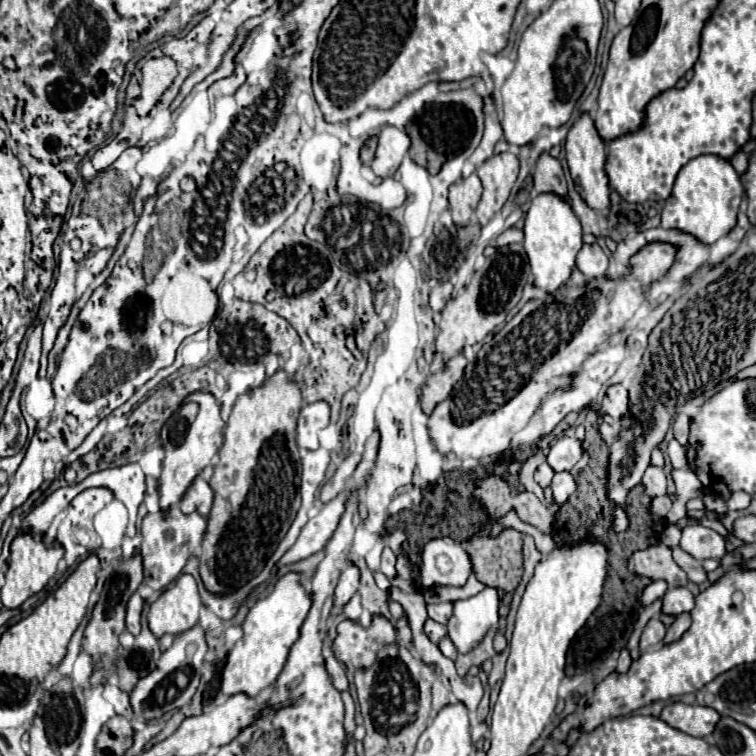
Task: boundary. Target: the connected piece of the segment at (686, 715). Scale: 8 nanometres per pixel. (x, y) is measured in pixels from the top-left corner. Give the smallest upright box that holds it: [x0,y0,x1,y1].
[660,701,720,737]

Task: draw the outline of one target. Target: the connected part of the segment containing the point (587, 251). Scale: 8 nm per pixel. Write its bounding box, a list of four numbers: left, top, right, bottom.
[576,243,608,279]

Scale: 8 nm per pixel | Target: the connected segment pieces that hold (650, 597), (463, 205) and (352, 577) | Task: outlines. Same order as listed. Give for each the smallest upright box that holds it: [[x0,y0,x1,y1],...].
[[642,579,668,605],[450,173,482,227],[334,563,360,607]]

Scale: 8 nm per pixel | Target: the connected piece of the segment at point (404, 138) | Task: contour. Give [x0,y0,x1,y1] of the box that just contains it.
[372,127,410,177]

